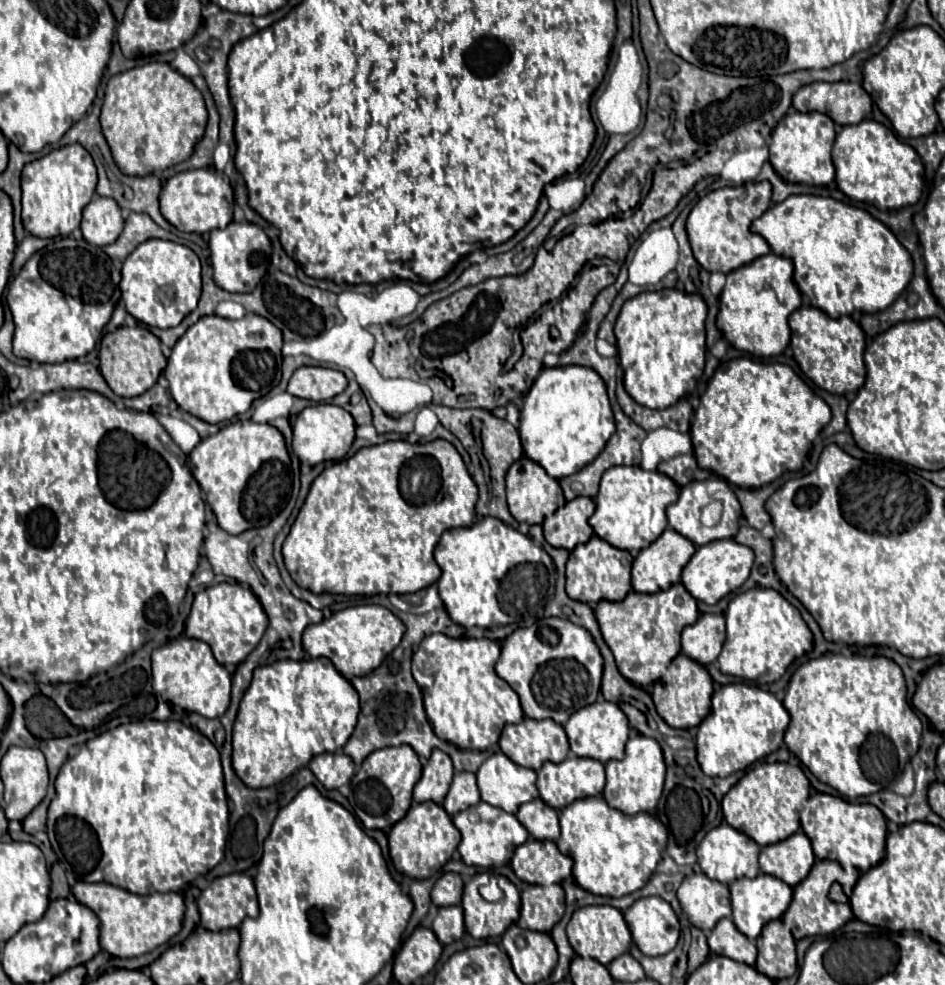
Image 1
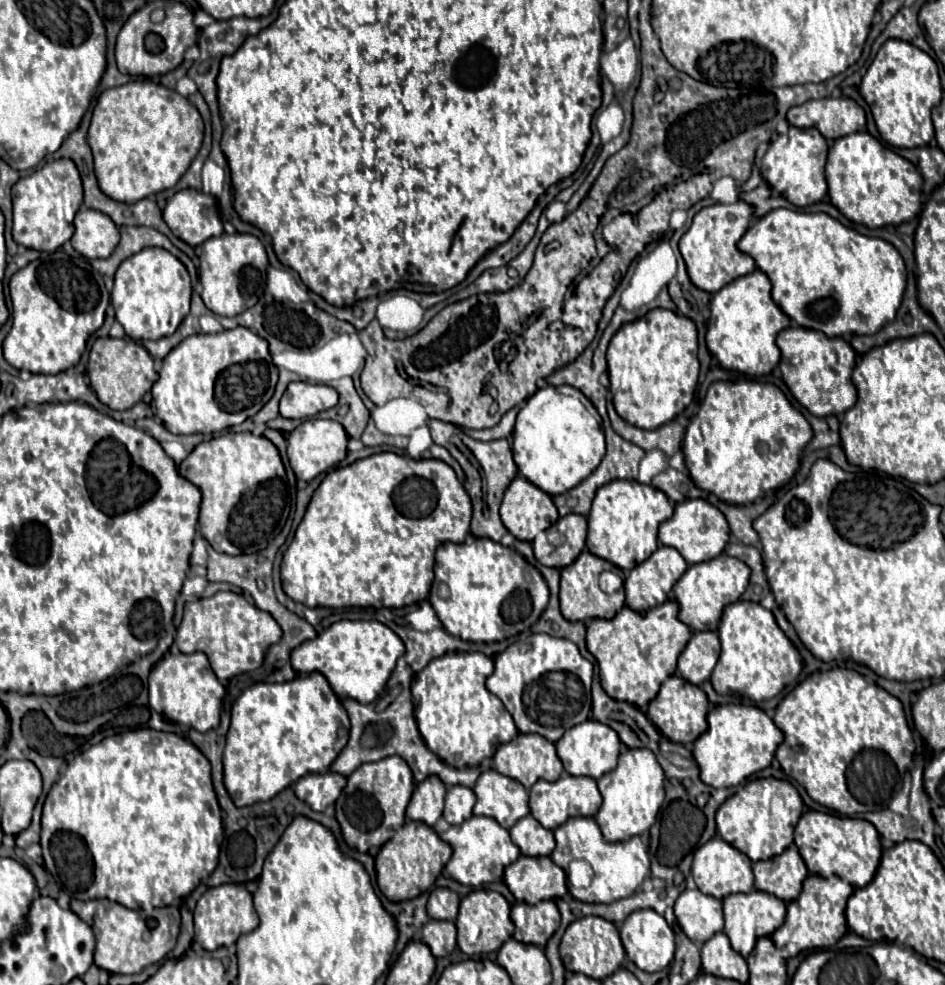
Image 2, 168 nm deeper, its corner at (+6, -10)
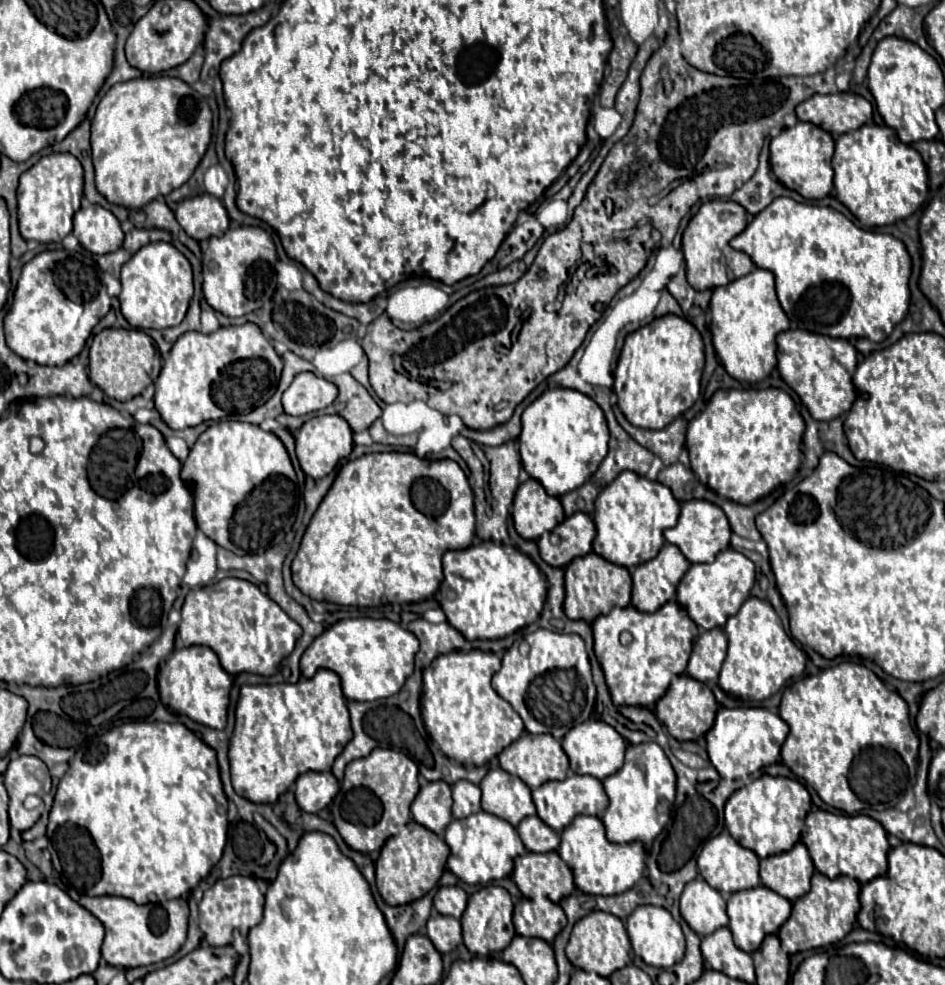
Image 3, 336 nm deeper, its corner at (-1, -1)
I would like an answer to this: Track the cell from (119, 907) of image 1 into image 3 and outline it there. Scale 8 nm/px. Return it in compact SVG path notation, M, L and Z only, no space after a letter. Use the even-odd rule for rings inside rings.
M81 896L79 904L87 908L105 926L105 942L101 954L111 966L137 968L163 962L171 958L187 938L189 906L181 898L169 900L165 904L139 906L129 898L119 898L117 902L117 896L99 896L99 898Z

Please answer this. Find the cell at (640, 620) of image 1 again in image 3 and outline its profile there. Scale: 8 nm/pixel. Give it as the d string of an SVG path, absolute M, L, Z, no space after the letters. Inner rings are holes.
M667 602L651 614L639 612L633 606L613 608L609 614L591 622L591 628L595 636L595 656L603 668L611 700L617 706L643 708L653 706L667 692L671 678L685 672L693 640L699 634L697 624L679 608L677 602ZM623 630L633 636L629 646L619 644L619 634Z

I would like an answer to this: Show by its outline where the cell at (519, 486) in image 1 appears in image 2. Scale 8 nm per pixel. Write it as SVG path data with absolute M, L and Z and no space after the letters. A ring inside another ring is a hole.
M518 475L504 493L500 517L504 527L516 539L532 541L540 531L558 521L558 511L548 493Z

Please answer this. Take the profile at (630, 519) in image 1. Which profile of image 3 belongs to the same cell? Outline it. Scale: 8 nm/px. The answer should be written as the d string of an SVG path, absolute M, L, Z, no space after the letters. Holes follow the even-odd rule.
M629 470L621 472L601 490L595 500L593 522L597 526L597 536L593 540L593 552L623 568L639 566L655 558L655 554L665 544L663 530L675 526L677 518L679 502L667 486Z

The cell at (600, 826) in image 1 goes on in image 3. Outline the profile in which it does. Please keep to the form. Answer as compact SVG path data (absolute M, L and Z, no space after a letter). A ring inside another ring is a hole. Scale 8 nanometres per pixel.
M577 816L569 828L561 832L561 846L559 846L559 856L571 866L575 886L585 892L585 894L601 894L601 896L611 896L611 894L621 894L629 888L635 886L635 882L641 880L645 872L645 858L647 852L641 842L631 842L631 844L613 844L605 838L605 826L599 818L595 816Z

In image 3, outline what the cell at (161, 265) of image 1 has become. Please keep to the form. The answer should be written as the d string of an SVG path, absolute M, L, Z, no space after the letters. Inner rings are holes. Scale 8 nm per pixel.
M151 242L143 246L121 268L121 314L139 330L169 328L181 324L193 296L193 272L189 260L167 242Z

